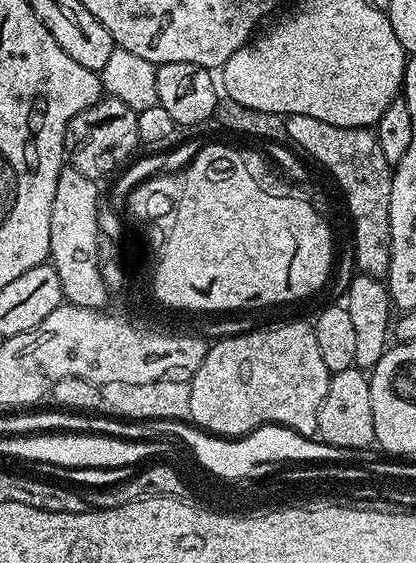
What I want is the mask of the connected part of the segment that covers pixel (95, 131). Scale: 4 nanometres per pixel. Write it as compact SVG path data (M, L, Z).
M103 95L102 99L88 106L88 110L80 110L80 114L76 114L66 127L69 167L80 170L80 174L95 182L101 181L101 176L113 177L131 159L129 156L133 154L134 147L139 147L137 121L138 113L124 106L124 102L115 96Z

